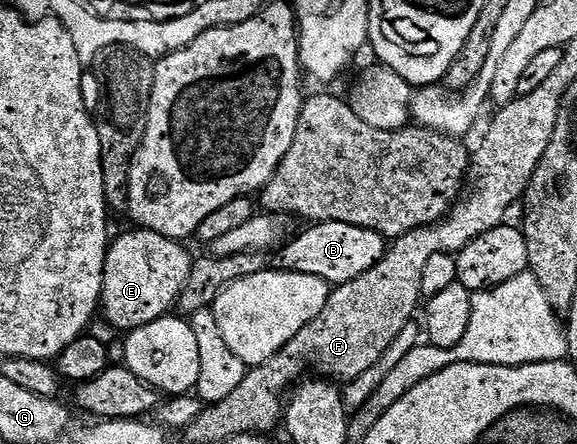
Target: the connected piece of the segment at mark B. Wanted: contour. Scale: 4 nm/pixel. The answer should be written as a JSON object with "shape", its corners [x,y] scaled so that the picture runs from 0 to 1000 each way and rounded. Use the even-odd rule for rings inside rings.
{"shape":[[[553,498],[534,511],[537,516],[525,518],[515,536],[510,532],[492,545],[485,604],[506,615],[553,619],[577,646],[629,619],[629,610],[643,610],[643,601],[664,583],[671,559],[669,536],[636,511],[586,498]]]}

